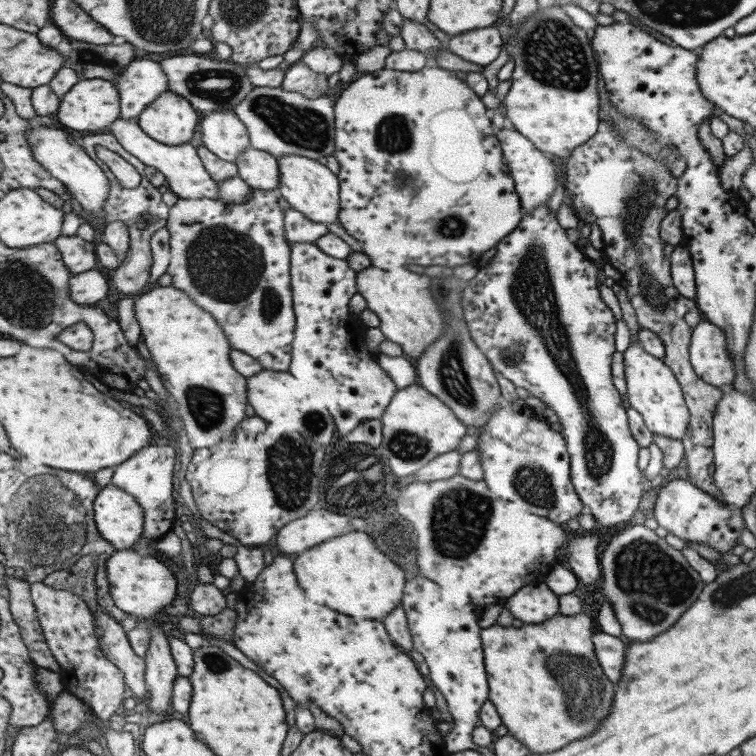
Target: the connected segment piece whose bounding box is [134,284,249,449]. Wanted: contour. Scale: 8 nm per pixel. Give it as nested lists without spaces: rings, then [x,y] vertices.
[[[170,284],[156,286],[135,300],[144,344],[149,346],[166,390],[178,404],[186,436],[195,449],[216,446],[247,418],[248,380],[232,363],[232,344],[217,319]]]

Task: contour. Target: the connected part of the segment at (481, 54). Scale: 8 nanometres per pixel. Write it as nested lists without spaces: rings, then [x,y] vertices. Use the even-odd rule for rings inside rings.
[[[495,26],[453,36],[449,50],[469,62],[489,66],[499,58],[501,46],[503,46],[503,38]]]

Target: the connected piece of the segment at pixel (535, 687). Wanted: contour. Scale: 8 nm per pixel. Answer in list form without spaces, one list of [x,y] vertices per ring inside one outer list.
[[[585,613],[574,614],[573,616],[559,614],[544,623],[523,624],[519,628],[512,626],[511,628],[505,628],[505,626],[497,626],[497,624],[482,630],[482,641],[484,643],[485,664],[489,677],[491,700],[497,706],[497,710],[499,710],[499,714],[503,718],[503,725],[508,729],[508,734],[513,735],[517,740],[525,744],[532,754],[547,754],[560,751],[562,748],[567,747],[568,744],[579,740],[579,738],[585,738],[585,736],[593,734],[610,715],[609,708],[612,706],[615,691],[615,684],[609,680],[596,653],[593,637],[596,636],[597,632],[593,628],[593,617]]]

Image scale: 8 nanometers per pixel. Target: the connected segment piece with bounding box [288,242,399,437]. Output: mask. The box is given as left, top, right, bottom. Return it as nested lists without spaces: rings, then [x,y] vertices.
[[[296,242],[292,247],[292,288],[296,311],[296,338],[292,354],[292,366],[288,370],[301,382],[317,392],[328,405],[336,420],[336,428],[345,437],[366,420],[380,419],[389,406],[398,386],[378,360],[363,344],[364,337],[357,328],[359,316],[353,316],[349,302],[359,294],[355,286],[355,270],[346,259],[329,256],[316,243]]]

